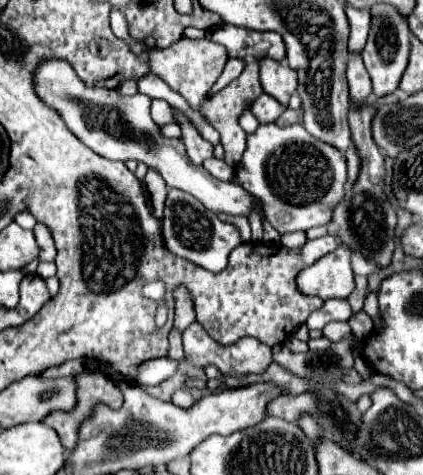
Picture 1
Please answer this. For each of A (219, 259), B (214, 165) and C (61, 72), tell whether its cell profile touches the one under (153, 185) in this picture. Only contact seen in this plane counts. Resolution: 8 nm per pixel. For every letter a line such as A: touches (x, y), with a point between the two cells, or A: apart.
A: touches (164, 204)
B: apart
C: touches (160, 175)

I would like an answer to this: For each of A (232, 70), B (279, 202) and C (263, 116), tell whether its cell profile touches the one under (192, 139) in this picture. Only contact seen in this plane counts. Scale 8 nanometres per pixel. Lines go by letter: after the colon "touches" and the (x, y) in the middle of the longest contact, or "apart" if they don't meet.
A: apart
B: apart
C: apart

